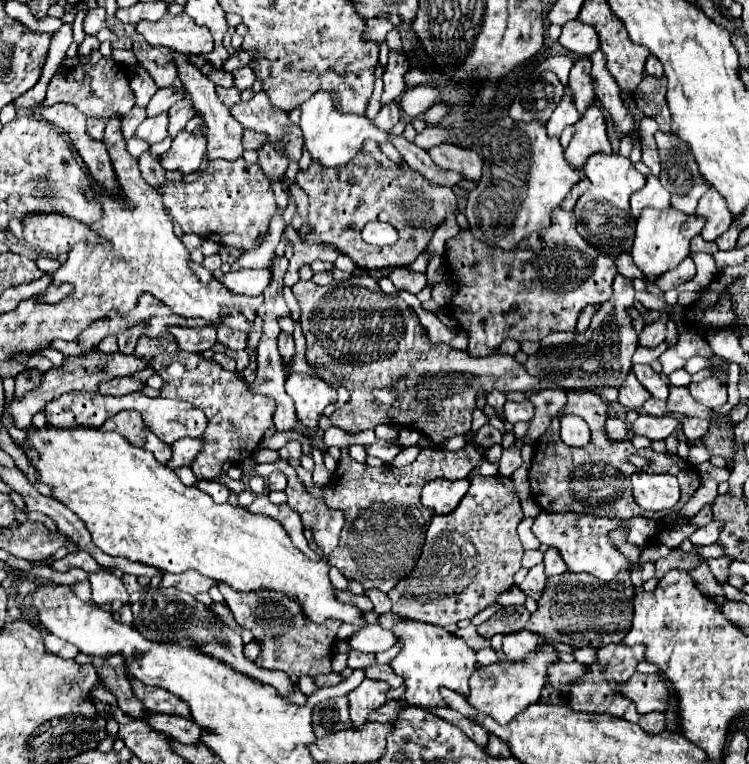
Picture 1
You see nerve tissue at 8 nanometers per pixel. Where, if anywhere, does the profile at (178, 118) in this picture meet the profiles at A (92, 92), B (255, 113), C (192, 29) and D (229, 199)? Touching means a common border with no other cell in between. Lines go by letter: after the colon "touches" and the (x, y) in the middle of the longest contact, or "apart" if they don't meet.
A: apart
B: apart
C: apart
D: apart

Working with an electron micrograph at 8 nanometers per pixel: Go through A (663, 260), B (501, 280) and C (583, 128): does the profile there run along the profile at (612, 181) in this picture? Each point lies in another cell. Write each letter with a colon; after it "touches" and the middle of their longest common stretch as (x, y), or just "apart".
A: touches (634, 235)
B: touches (587, 240)
C: touches (595, 153)

